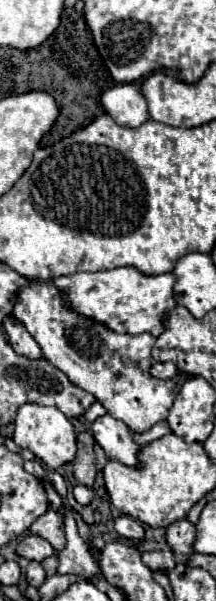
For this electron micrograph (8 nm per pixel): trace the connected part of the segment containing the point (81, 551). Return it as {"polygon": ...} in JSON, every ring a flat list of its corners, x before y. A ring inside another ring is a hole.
{"polygon":[[65,508,65,532,67,532,67,546,59,552,59,574,77,574,85,580,93,580,93,574,99,572,99,566,93,562,89,554,87,542,79,536,73,512]]}

